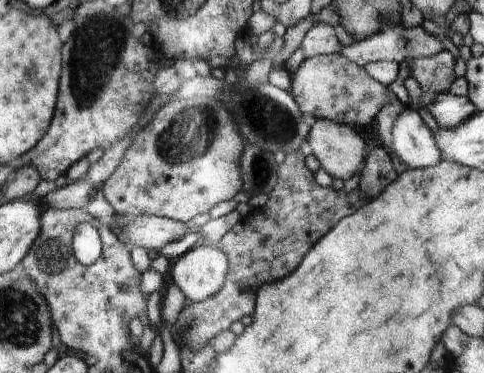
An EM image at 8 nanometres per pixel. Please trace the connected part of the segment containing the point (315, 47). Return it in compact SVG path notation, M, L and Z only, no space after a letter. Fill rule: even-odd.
M319 21L307 31L300 48L303 49L305 58L307 58L331 53L337 54L341 52L343 46L339 42L334 26Z

